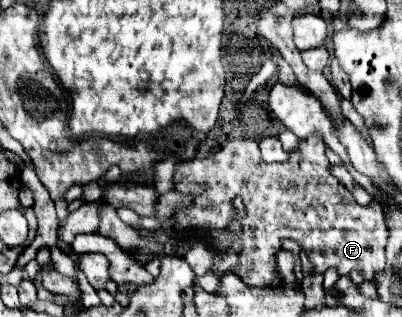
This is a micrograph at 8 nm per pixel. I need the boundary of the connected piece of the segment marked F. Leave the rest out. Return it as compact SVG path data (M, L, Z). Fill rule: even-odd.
M307 136L301 140L299 148L289 152L289 160L283 164L267 164L261 160L259 148L255 140L233 140L219 154L205 160L179 160L173 174L173 186L181 194L191 194L193 204L187 210L175 214L178 228L185 231L207 230L209 236L204 237L204 245L213 252L215 262L209 268L217 276L225 272L235 272L245 280L245 284L253 284L255 288L277 288L281 284L281 276L277 276L277 252L281 250L283 240L295 240L305 256L311 262L311 270L315 274L323 274L327 268L337 268L341 276L349 276L355 284L363 284L365 280L373 280L377 272L385 268L385 218L379 202L371 202L369 206L359 206L351 200L349 192L337 178L330 173L330 163L325 154L327 144L323 136ZM241 196L245 204L245 218L239 220L241 236L235 242L221 244L217 236L229 228L235 220L233 198Z

